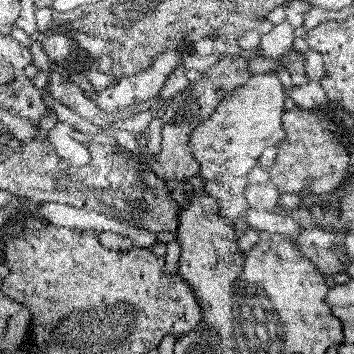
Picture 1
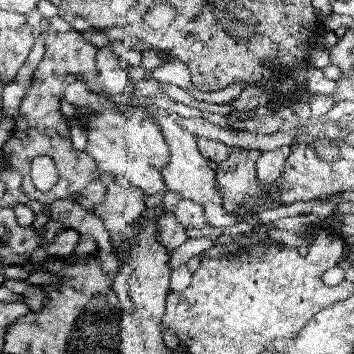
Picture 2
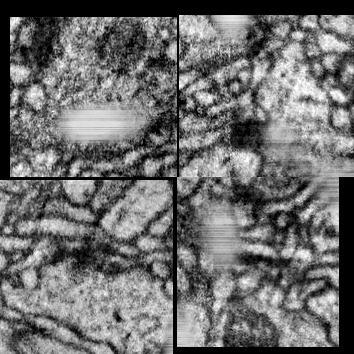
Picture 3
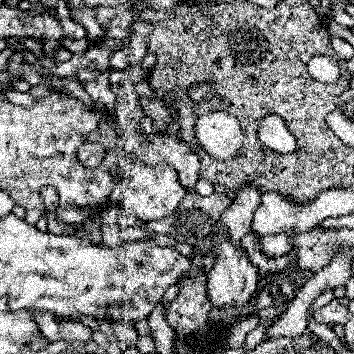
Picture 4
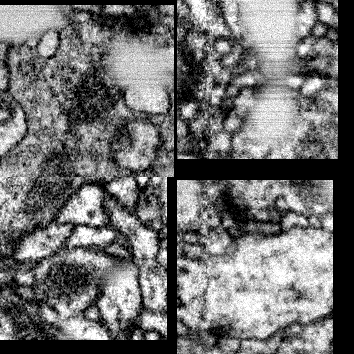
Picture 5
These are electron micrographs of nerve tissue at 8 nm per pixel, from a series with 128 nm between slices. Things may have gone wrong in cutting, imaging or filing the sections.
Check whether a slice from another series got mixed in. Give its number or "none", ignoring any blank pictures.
none

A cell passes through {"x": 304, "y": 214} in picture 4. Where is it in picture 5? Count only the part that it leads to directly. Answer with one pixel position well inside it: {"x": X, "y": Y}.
{"x": 87, "y": 207}

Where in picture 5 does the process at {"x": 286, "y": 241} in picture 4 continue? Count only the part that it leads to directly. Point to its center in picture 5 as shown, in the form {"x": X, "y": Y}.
{"x": 84, "y": 236}

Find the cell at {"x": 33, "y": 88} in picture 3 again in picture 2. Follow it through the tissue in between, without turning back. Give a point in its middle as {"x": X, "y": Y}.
{"x": 318, "y": 85}

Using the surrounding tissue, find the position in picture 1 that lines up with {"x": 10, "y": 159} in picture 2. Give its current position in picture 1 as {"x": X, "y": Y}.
{"x": 343, "y": 159}

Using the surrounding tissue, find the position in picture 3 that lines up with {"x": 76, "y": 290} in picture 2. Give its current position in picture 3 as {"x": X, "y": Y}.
{"x": 261, "y": 283}

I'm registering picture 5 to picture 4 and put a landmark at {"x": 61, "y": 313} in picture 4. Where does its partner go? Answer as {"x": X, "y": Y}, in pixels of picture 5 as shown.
{"x": 270, "y": 316}

